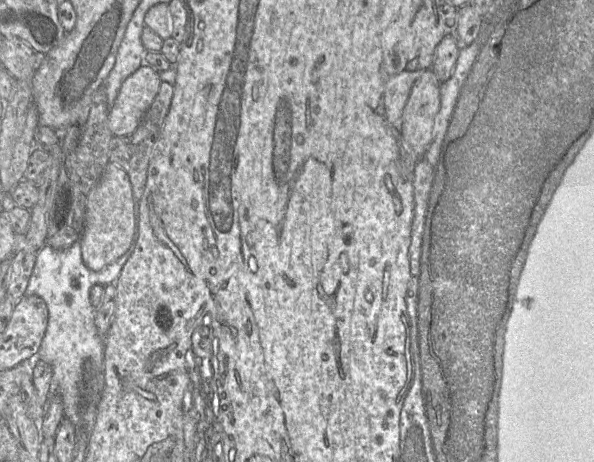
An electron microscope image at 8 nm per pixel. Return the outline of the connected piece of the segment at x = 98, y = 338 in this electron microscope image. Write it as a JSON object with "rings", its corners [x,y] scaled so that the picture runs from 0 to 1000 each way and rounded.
{"rings":[[[224,517],[210,550],[170,587],[155,587],[138,563],[135,524],[108,541],[93,541],[76,528],[64,545],[42,639],[59,639],[74,649],[81,669],[81,699],[62,773],[81,786],[89,814],[84,857],[99,857],[106,900],[128,924],[128,946],[148,952],[158,922],[165,866],[141,866],[143,848],[165,848],[175,838],[175,729],[160,703],[160,667],[152,654],[152,626],[165,615],[194,615],[207,576],[227,539]]]}

